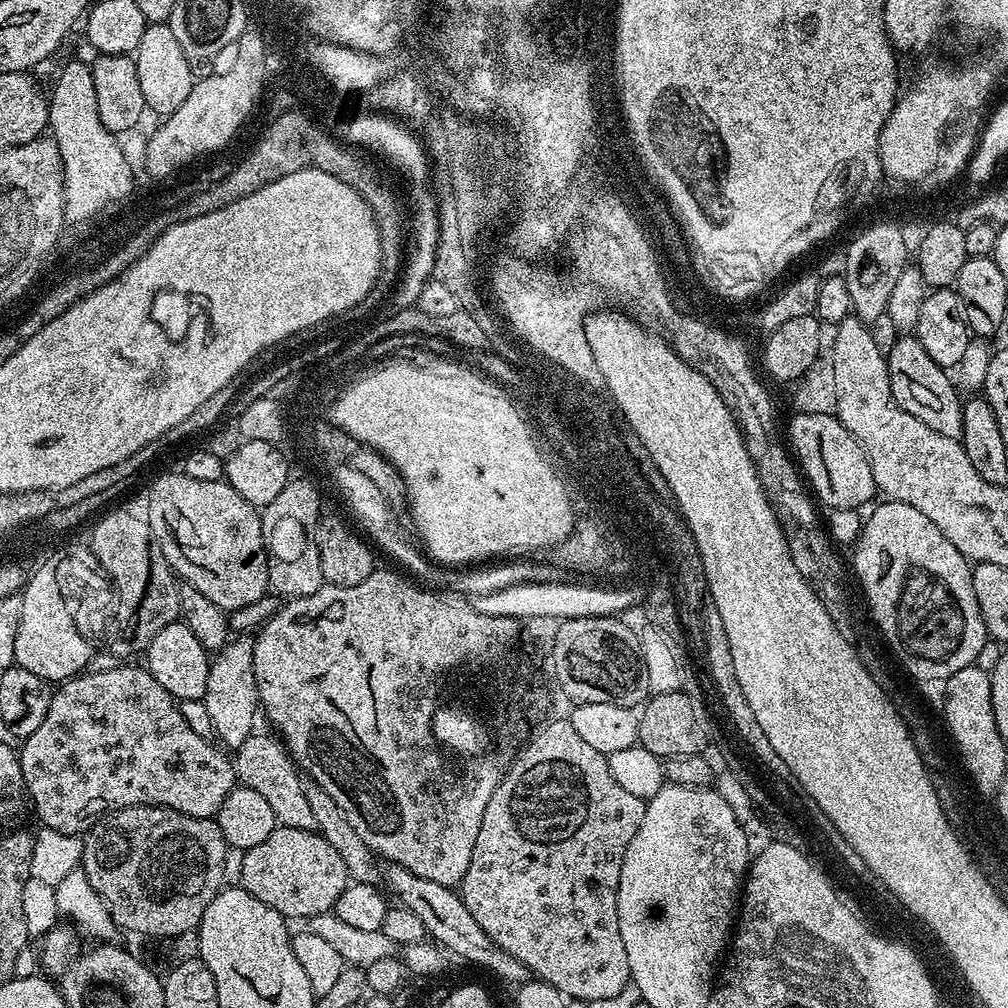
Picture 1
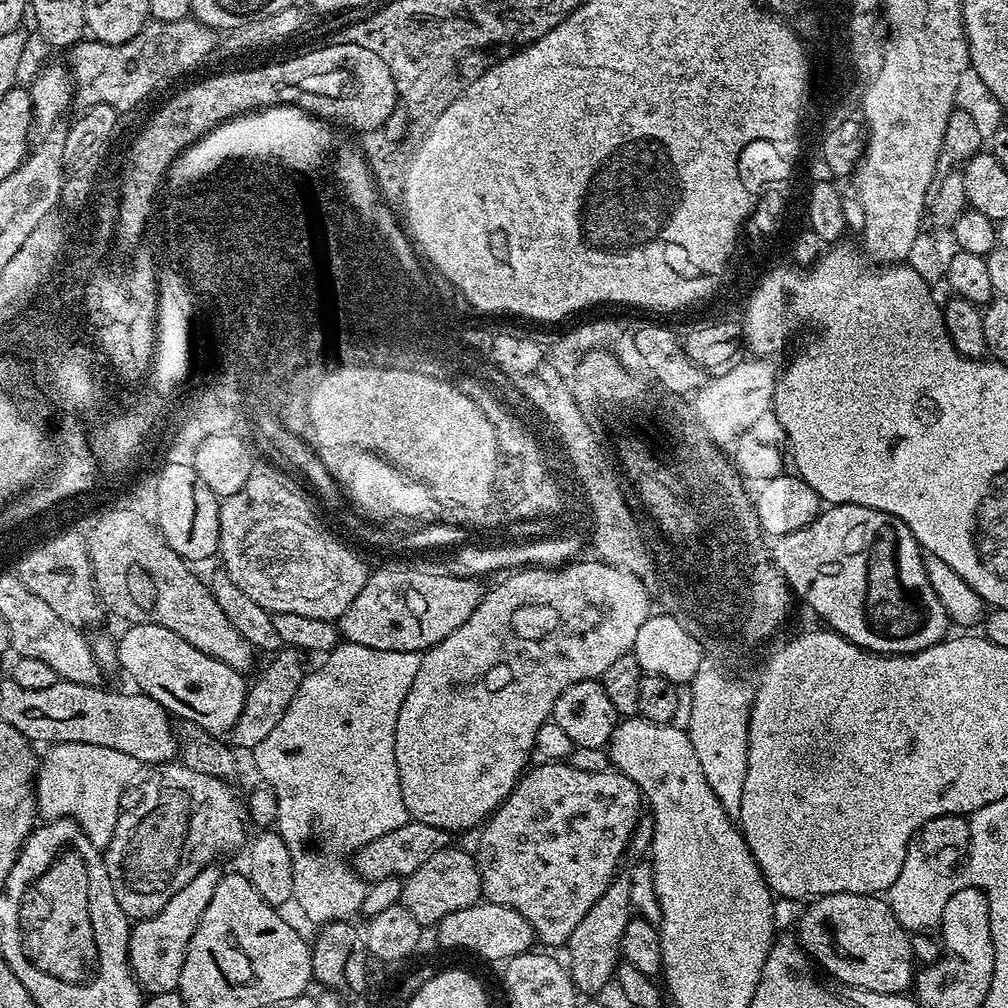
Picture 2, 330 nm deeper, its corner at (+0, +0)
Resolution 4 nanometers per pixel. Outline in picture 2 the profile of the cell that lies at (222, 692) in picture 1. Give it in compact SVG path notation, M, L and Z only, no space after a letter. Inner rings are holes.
M210 863L202 870L198 870L198 874L194 874L194 878L190 878L190 882L186 882L186 886L182 886L182 890L178 890L178 894L174 894L174 898L170 898L170 902L166 902L166 906L162 906L158 914L154 914L148 920L137 920L131 925L128 934L128 964L132 967L132 973L135 974L137 982L145 993L157 996L179 989L182 962L188 943L190 938L194 938L194 930L198 930L200 916L206 910L206 906L210 906L210 898L214 898L214 886L222 875L221 869L218 870L216 867L215 863Z

